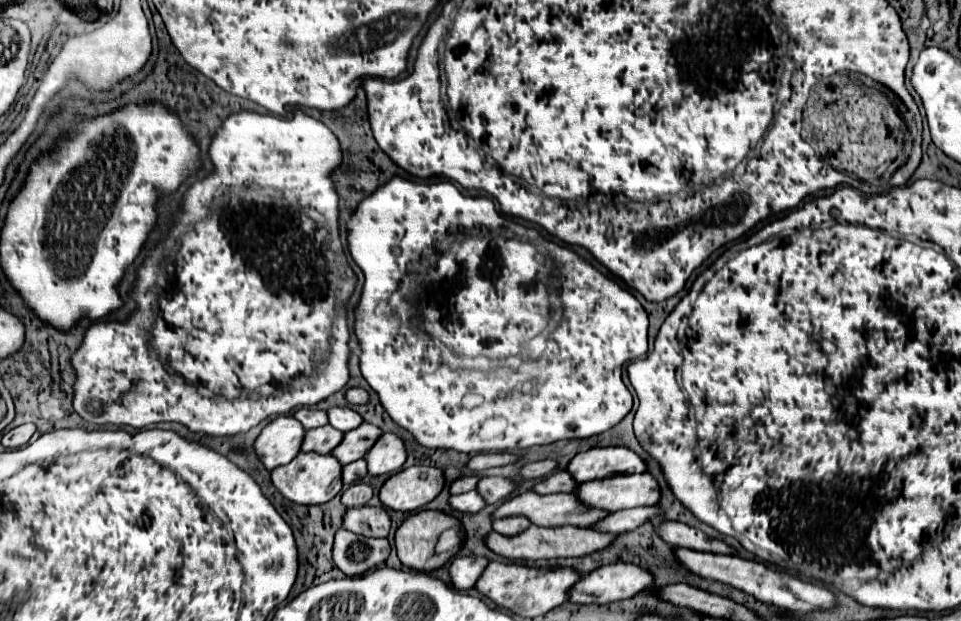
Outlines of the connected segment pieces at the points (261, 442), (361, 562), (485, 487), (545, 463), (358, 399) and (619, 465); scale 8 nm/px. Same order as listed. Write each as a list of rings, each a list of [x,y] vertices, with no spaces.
[[[279,415],[269,421],[253,443],[255,455],[271,471],[279,465],[287,465],[301,447],[305,429],[291,415]]]
[[[339,529],[333,545],[333,563],[347,577],[355,577],[385,563],[389,551],[391,547],[387,539],[367,539],[351,531]]]
[[[481,477],[477,483],[477,493],[485,499],[485,503],[497,503],[507,497],[515,489],[513,481],[503,477]]]
[[[543,459],[543,461],[535,461],[535,463],[525,463],[523,467],[519,467],[519,477],[521,479],[539,479],[549,475],[551,471],[555,471],[557,463],[551,459]]]
[[[355,387],[355,389],[347,389],[345,399],[349,401],[349,405],[361,405],[361,403],[367,403],[369,395],[367,395],[367,391],[365,391],[365,389]]]
[[[625,447],[589,449],[585,453],[577,453],[567,465],[567,473],[577,483],[621,475],[621,473],[631,475],[631,473],[643,473],[643,471],[645,471],[643,459]]]

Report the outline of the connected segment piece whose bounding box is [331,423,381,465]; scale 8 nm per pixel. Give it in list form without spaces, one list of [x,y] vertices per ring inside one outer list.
[[[361,423],[359,427],[355,427],[343,435],[339,447],[335,447],[331,451],[331,455],[337,457],[337,461],[341,465],[353,463],[353,461],[365,457],[369,447],[373,447],[373,443],[377,441],[377,435],[381,435],[379,427],[375,427],[371,423]]]

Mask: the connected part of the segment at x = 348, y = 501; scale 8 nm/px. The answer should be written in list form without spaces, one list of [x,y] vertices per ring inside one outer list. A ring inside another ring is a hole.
[[[355,483],[355,485],[351,485],[351,487],[341,495],[341,503],[343,503],[345,507],[361,507],[361,505],[365,505],[365,503],[371,499],[371,495],[373,495],[373,491],[371,491],[369,485],[365,485],[365,483]]]

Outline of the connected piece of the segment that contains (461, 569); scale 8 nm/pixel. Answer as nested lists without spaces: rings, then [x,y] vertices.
[[[455,557],[449,565],[449,577],[453,587],[459,591],[471,589],[487,563],[489,561],[483,557]]]

